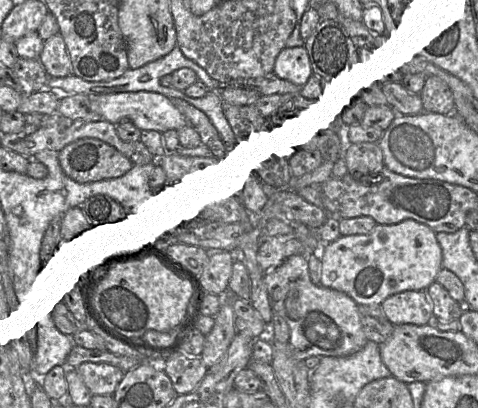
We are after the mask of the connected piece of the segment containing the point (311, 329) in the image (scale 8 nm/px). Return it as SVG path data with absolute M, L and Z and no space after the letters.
M292 254L275 269L263 272L263 281L272 310L289 326L294 358L348 356L362 349L368 341L359 316L359 305L341 291L314 284L307 260L302 255Z

